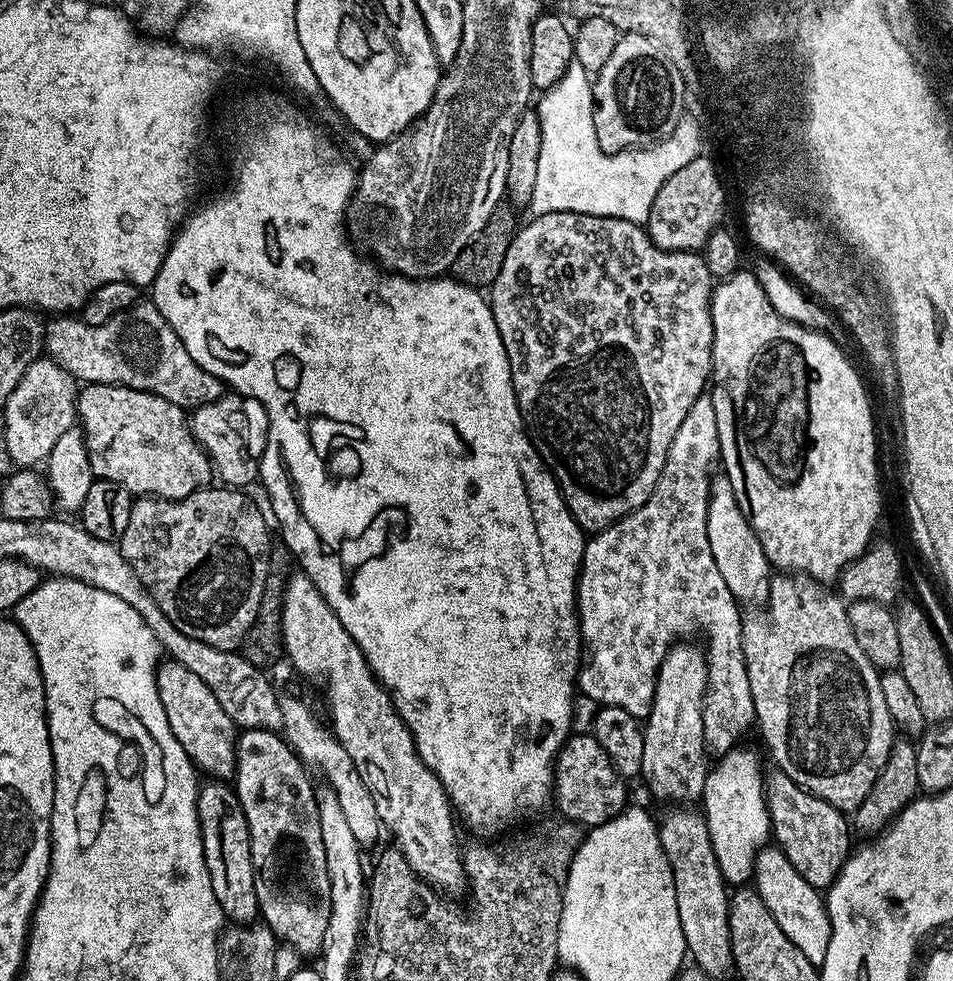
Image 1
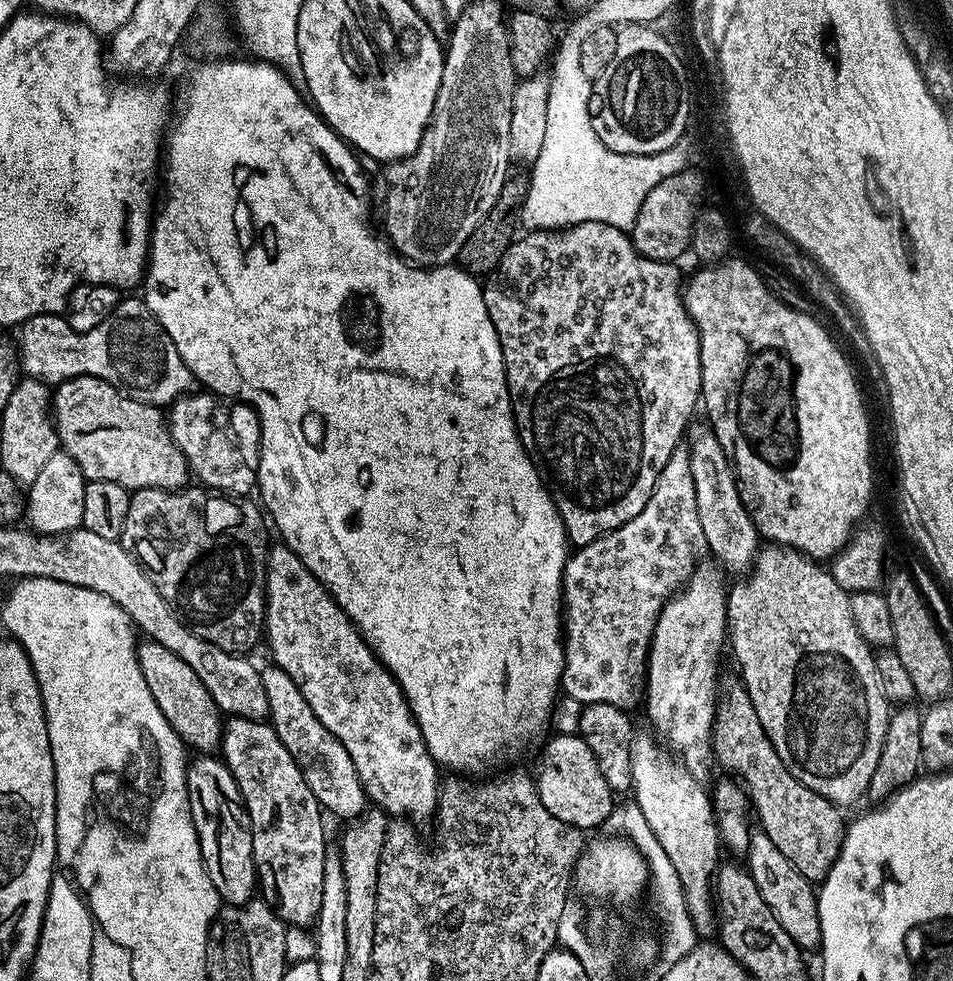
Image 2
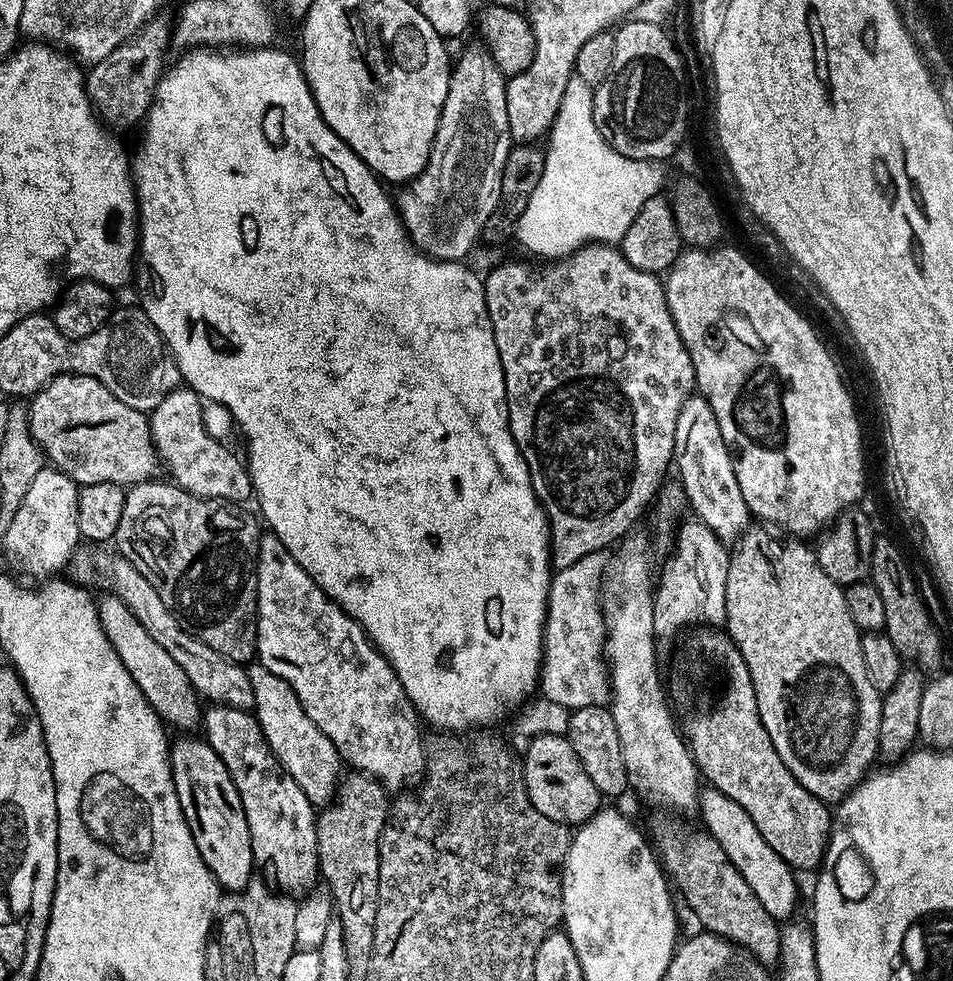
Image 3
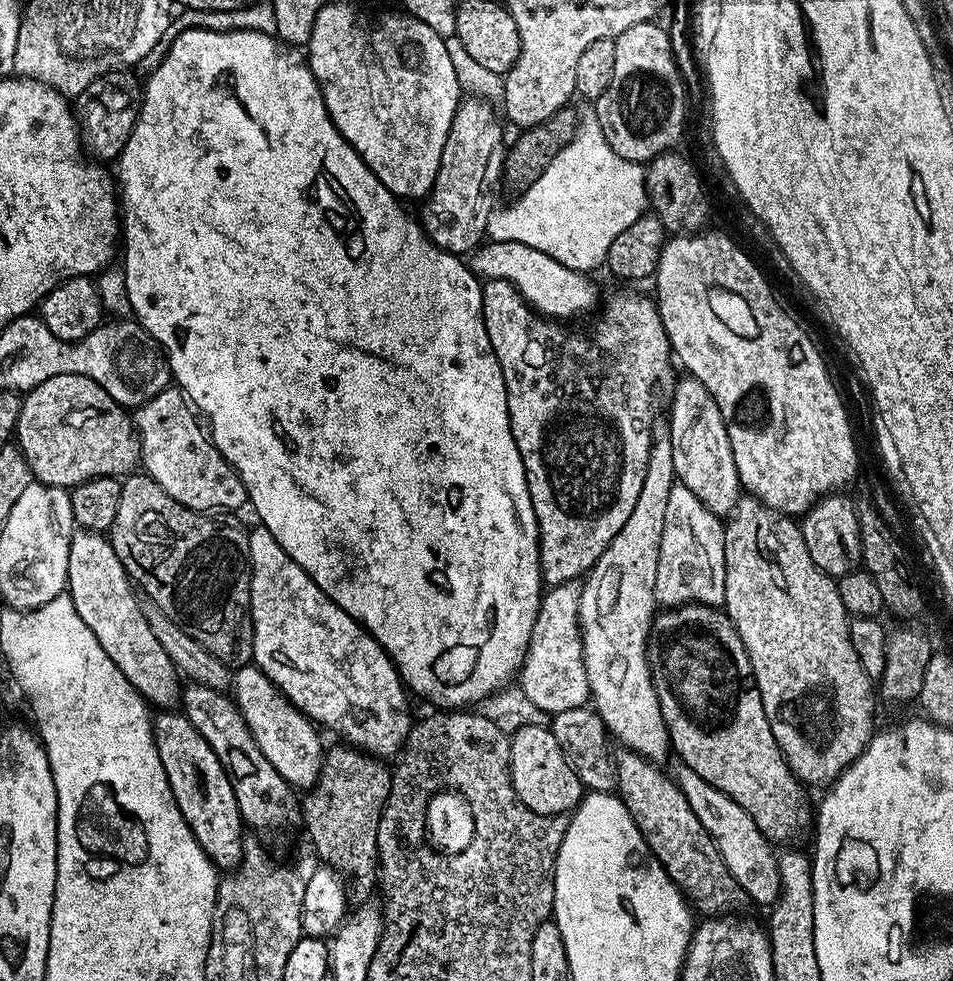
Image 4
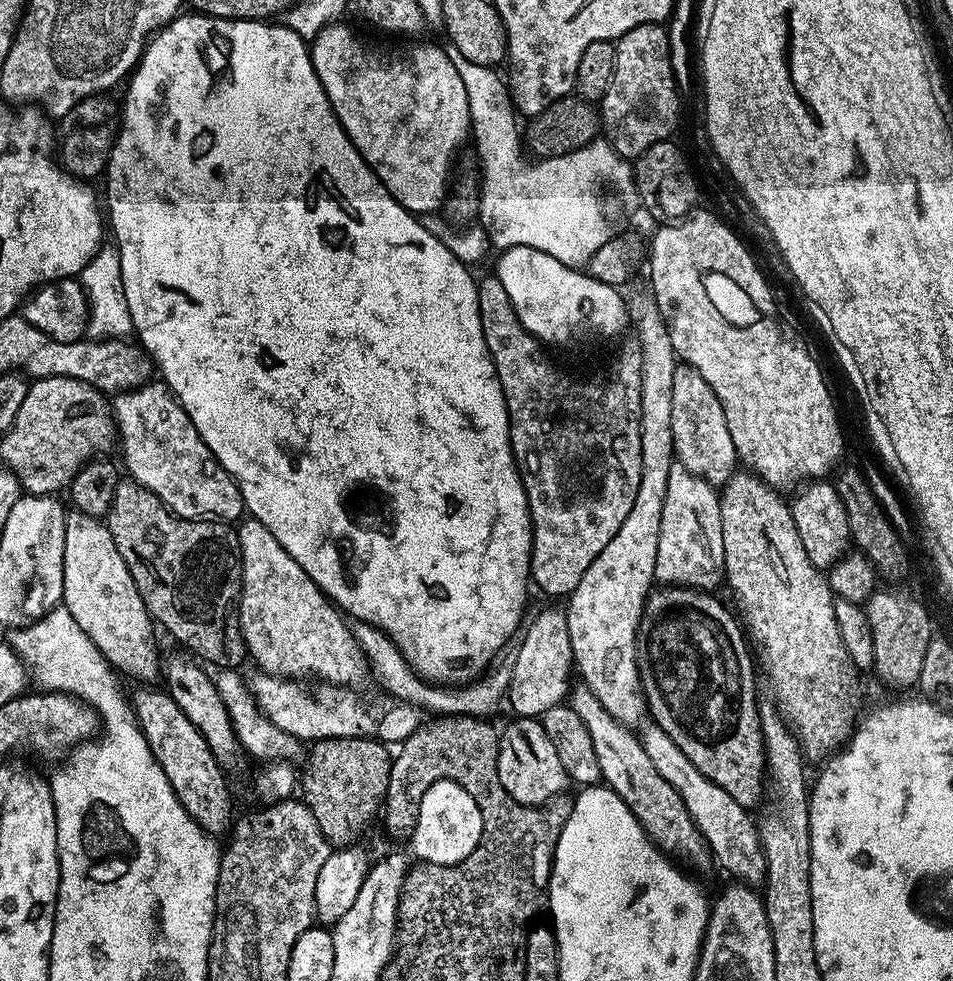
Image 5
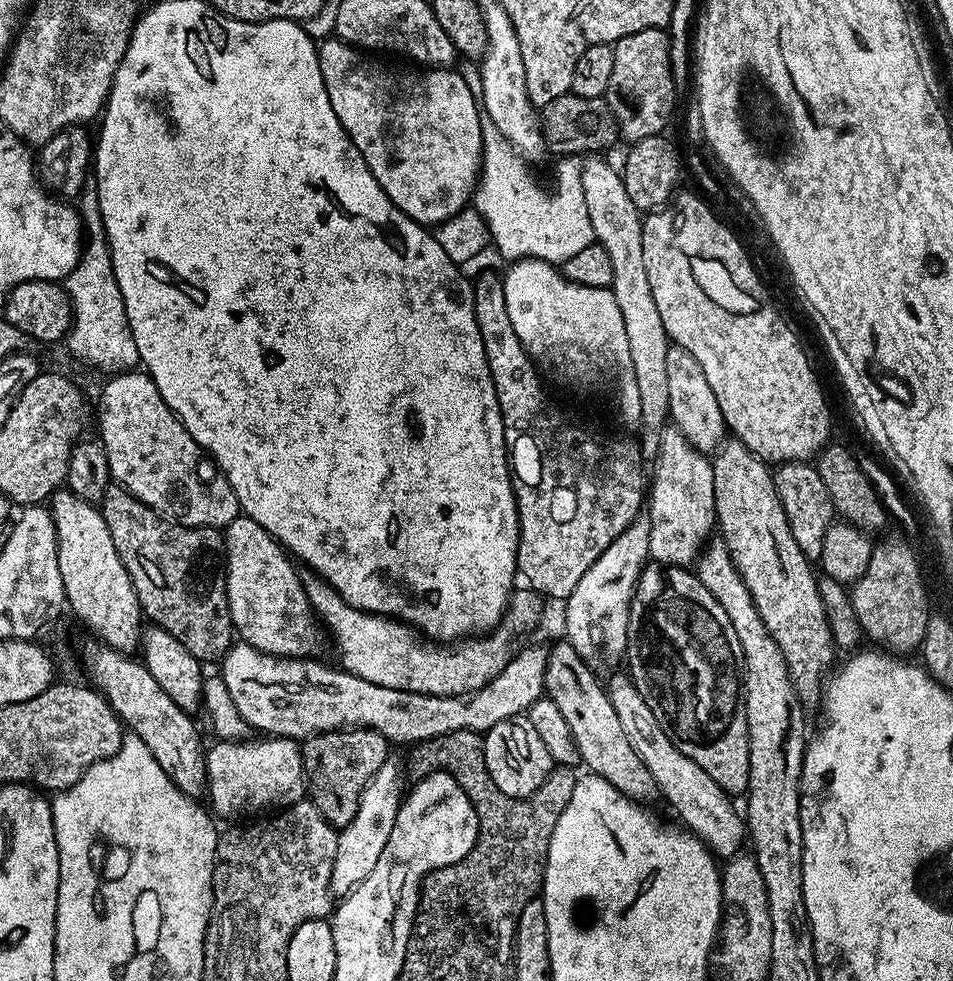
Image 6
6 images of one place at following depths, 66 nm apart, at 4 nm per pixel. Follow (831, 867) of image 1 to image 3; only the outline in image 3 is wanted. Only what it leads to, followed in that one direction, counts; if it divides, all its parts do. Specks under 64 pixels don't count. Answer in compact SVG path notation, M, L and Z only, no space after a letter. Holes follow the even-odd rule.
M700 626L692 634L693 636L684 644L684 664L688 667L689 674L696 679L696 685L692 688L692 705L688 708L686 743L692 752L692 760L696 763L701 777L711 787L726 794L726 798L730 798L744 807L746 814L750 814L750 822L754 822L754 826L758 826L758 834L762 834L762 838L766 838L766 846L770 846L770 850L774 850L774 854L778 854L778 858L782 858L793 870L803 874L803 872L810 871L811 868L819 869L824 862L824 851L828 849L828 837L832 834L833 813L830 811L829 805L825 801L819 800L814 794L810 794L810 790L806 790L806 786L802 786L802 782L798 782L798 778L794 778L794 774L790 774L790 770L786 770L782 758L778 758L778 750L774 750L774 742L770 742L770 734L766 734L766 726L762 726L762 718L758 714L758 702L754 694L754 682L750 682L750 670L738 650L738 646L730 639L727 631L716 626Z

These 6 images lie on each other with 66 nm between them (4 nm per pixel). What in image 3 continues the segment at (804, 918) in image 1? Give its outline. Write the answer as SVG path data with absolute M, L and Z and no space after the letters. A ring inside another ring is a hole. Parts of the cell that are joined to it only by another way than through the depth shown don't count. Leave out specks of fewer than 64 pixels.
M704 786L700 789L698 797L698 813L704 819L703 827L719 842L722 850L726 850L726 858L734 862L738 874L750 882L750 890L758 894L758 902L778 922L784 922L793 915L796 908L796 899L800 892L796 889L797 873L770 846L766 846L766 838L758 834L758 826L750 822L750 814L738 802L726 798L716 788Z

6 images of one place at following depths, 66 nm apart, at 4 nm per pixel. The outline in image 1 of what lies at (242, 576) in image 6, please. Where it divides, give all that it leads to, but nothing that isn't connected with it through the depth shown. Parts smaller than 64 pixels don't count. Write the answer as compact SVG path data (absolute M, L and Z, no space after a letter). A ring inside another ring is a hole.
M292 574L284 585L284 609L280 615L280 629L284 639L283 655L304 676L324 676L328 679L328 708L332 711L331 731L336 741L350 754L358 774L362 774L362 782L370 790L374 798L374 806L378 806L378 818L385 829L396 835L395 847L410 862L421 880L444 894L456 892L465 887L466 873L462 859L462 848L456 845L456 824L452 821L454 809L444 792L442 782L425 766L416 749L410 730L404 725L404 719L392 705L392 698L384 685L372 673L372 667L366 662L362 650L354 642L354 638L342 626L338 614L326 602L326 598L314 586L314 582L306 575Z

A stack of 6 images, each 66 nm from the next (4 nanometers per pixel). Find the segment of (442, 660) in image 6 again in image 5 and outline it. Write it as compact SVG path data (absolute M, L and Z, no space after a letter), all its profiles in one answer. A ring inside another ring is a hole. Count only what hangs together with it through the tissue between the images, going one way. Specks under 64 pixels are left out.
M357 623L354 631L356 633L356 641L360 643L360 648L367 655L371 675L373 677L377 676L392 691L389 693L401 703L413 704L421 710L432 712L430 714L459 714L462 716L488 718L491 717L491 712L499 704L502 704L502 701L505 699L508 684L512 680L511 659L501 659L499 661L499 663L501 662L500 665L497 663L487 675L477 679L475 682L469 683L467 686L461 688L456 686L441 686L424 681L406 662L406 658L398 650L395 642L384 632L380 632L370 624L362 623Z

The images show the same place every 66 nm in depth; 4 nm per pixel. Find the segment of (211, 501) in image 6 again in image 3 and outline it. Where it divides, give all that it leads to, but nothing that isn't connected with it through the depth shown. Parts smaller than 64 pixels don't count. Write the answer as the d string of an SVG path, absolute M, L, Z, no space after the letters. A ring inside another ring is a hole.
M187 386L176 388L150 414L152 441L156 454L174 483L182 490L203 500L244 502L253 495L252 479L247 463L236 452L231 452L220 440L215 440L204 425L202 397Z

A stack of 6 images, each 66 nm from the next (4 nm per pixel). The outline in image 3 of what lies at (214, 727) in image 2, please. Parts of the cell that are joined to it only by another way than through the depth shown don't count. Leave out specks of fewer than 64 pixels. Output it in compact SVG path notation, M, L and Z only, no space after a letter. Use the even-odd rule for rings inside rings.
M114 594L107 595L98 600L100 625L104 627L104 633L122 658L126 670L130 670L130 676L134 678L138 690L142 690L146 702L150 702L165 725L199 729L202 724L202 697L194 690L190 678L186 678L186 670L182 670L182 666L178 666L178 662L174 662L174 658L170 658L170 654L166 654L166 650L162 650L162 646L158 646L154 638L150 638L150 634L146 634L142 622L134 618L126 602L122 602Z

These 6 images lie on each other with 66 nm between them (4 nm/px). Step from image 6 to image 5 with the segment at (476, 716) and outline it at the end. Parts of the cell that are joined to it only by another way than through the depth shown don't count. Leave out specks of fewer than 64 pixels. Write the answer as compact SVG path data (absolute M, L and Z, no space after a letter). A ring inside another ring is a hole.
M544 608L532 620L532 625L523 631L524 641L512 660L512 680L508 684L506 704L513 708L517 717L539 717L555 704L565 703L570 692L568 679L574 676L574 661L568 618L556 608ZM259 670L253 671L253 673L252 680L250 676L250 691L256 700L256 705L260 707L260 711L266 714L266 718L270 718L270 722L274 722L274 726L286 730L291 736L297 736L301 742L315 742L326 738L346 738L347 736L370 736L385 745L396 746L406 738L410 738L410 734L418 731L422 723L421 709L413 704L401 703L395 698L376 700L373 704L367 704L362 697L355 696L352 693L355 691L348 686L321 683L316 686L320 688L303 688L300 685L303 683L296 678L269 676L268 673Z

